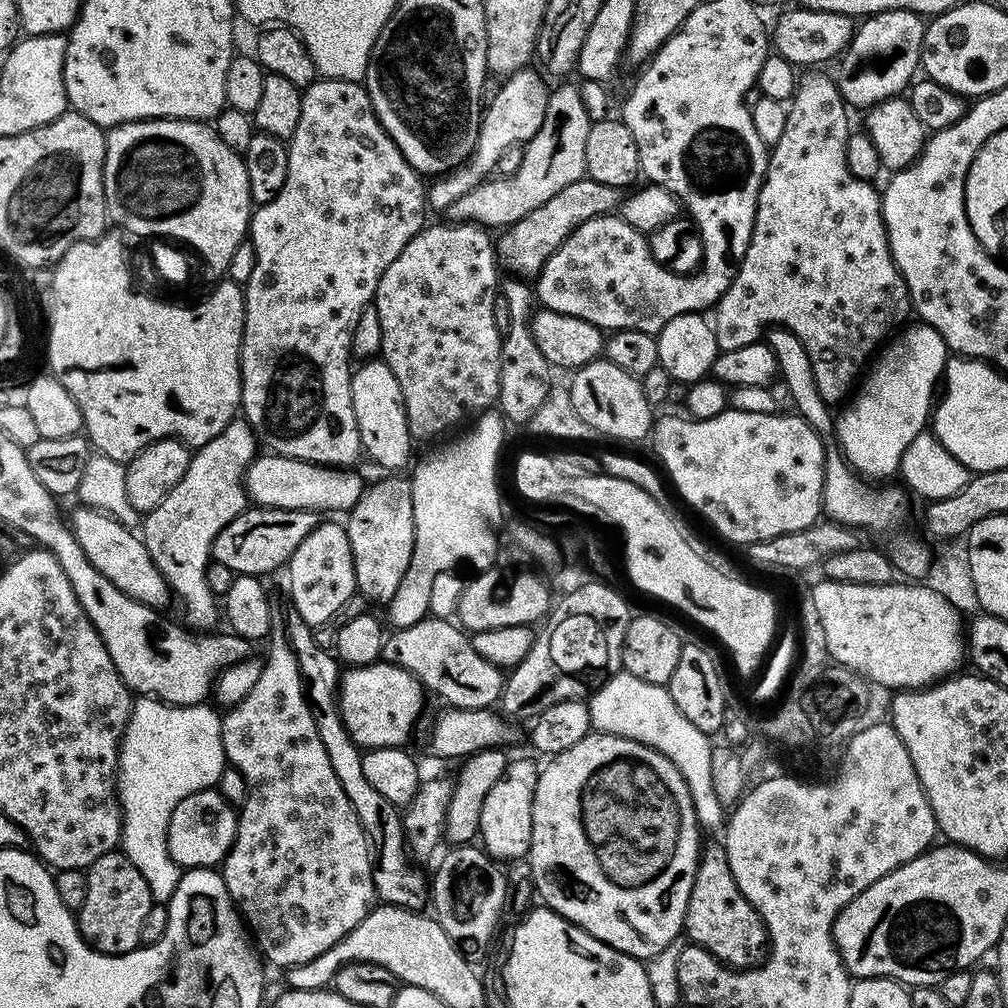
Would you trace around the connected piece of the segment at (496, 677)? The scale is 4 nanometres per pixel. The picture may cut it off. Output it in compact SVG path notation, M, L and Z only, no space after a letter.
M425 618L414 626L389 631L379 659L414 674L431 695L433 692L441 696L443 703L453 708L492 708L504 690L505 673L486 662L474 650L471 639L451 619Z

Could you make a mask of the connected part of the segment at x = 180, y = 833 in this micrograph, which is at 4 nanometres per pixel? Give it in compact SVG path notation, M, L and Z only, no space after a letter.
M207 788L182 798L170 814L168 853L181 869L216 868L223 865L224 855L232 848L236 837L237 809L216 788Z

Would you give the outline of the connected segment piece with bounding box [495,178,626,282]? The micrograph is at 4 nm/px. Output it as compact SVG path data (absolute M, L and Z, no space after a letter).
M587 178L578 182L570 182L570 186L562 186L554 198L542 202L538 210L530 210L520 214L520 217L499 233L495 241L496 258L501 269L508 274L523 278L529 282L535 281L544 269L546 262L562 246L568 235L580 225L595 216L606 216L615 213L625 198L625 189L606 186L603 182L594 182Z

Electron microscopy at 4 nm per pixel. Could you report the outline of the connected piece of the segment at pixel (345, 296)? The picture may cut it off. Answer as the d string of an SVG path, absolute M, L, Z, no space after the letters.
M318 78L302 92L302 114L298 118L298 126L294 130L291 140L287 141L288 146L288 169L286 170L286 182L282 182L282 190L278 190L278 194L270 202L259 205L253 211L250 221L250 243L253 246L253 252L256 255L253 273L247 283L243 285L245 310L244 310L244 337L242 338L242 346L240 347L240 399L239 407L244 407L242 412L243 419L247 420L252 431L256 433L256 439L261 445L264 444L269 453L277 456L289 456L290 458L298 458L299 460L308 460L312 464L323 464L325 466L335 466L347 469L355 462L359 456L362 456L360 447L360 435L358 434L358 422L354 418L354 402L352 401L352 374L353 369L348 368L348 351L352 348L352 331L360 324L360 319L364 316L364 307L371 305L376 298L378 290L378 282L382 278L382 274L386 270L386 266L390 266L390 262L394 262L394 258L398 258L398 254L402 254L402 250L406 250L406 242L410 242L410 238L414 238L419 234L420 229L425 227L424 212L426 213L426 184L422 179L421 173L415 172L414 169L406 162L406 158L396 143L390 138L390 134L386 134L386 130L376 120L376 115L372 109L372 103L368 97L367 90L364 89L363 83L355 80L329 80L327 78Z

